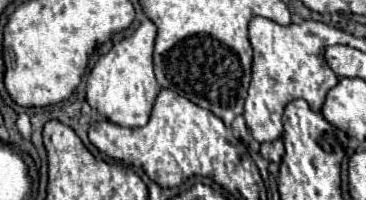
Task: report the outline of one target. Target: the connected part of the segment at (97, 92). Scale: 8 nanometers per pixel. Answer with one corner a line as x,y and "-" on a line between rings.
145,19
141,27
131,35
113,45
113,49
103,55
89,73
87,79
87,103
111,123
121,127
143,127
151,117
153,103
161,91
153,73
153,45
157,27
153,21

